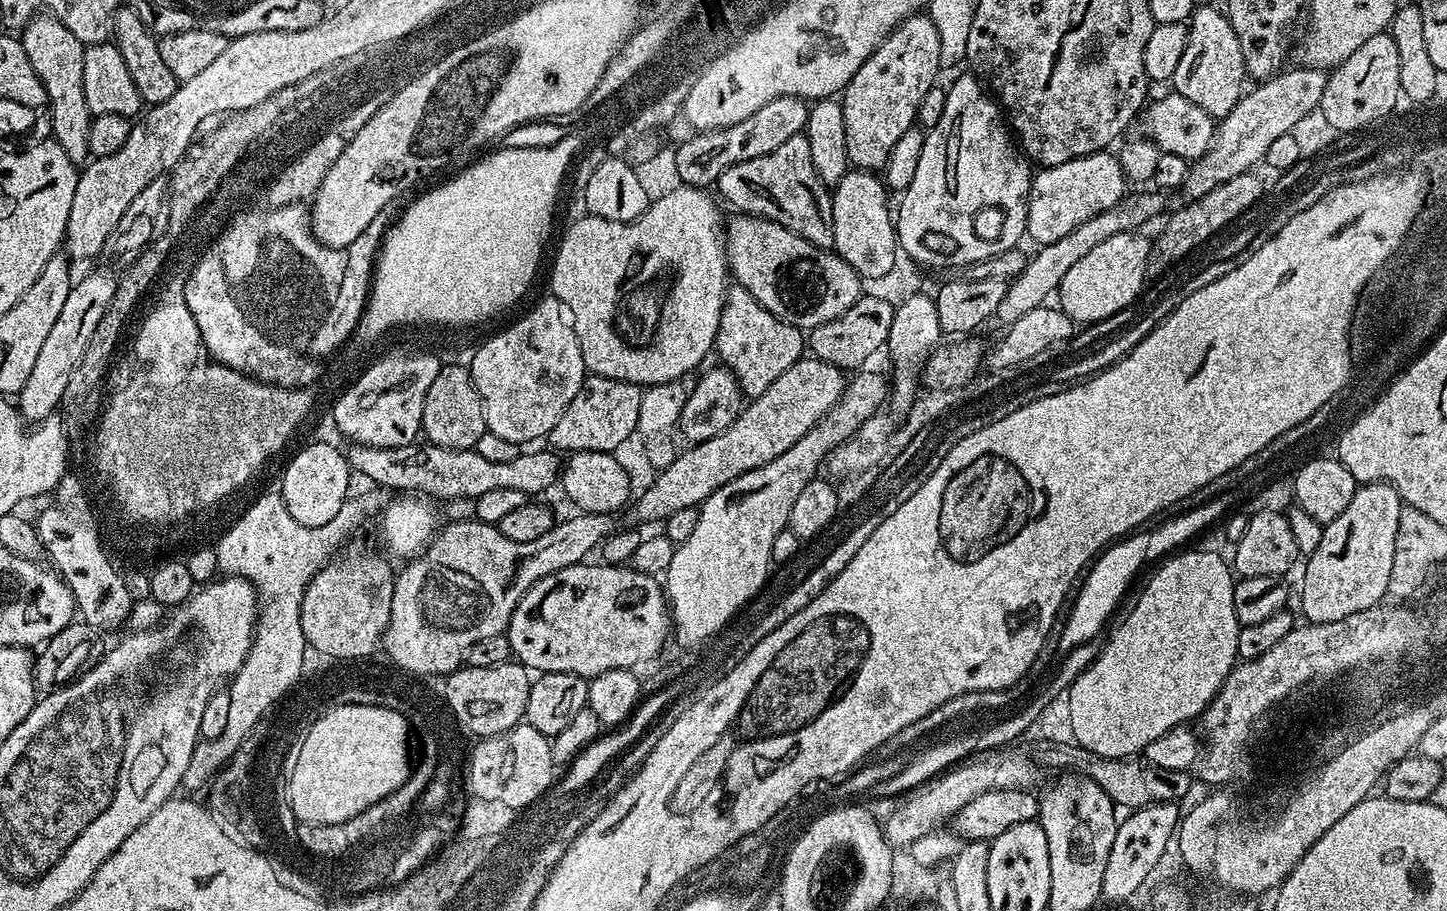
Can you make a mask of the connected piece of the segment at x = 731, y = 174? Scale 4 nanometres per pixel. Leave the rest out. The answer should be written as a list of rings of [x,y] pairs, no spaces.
[[[803,133],[794,135],[770,154],[730,166],[719,175],[716,190],[721,199],[726,198],[745,215],[776,221],[821,251],[835,247],[831,193],[814,170],[809,140]]]

